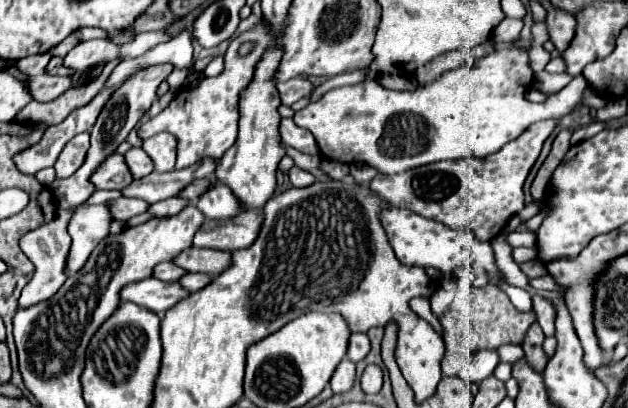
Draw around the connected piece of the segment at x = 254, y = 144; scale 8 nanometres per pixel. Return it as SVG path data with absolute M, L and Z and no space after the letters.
M275 45L269 47L267 53L259 59L249 87L245 87L239 97L239 137L235 145L229 151L225 151L215 169L215 177L229 185L231 191L241 199L241 203L247 205L247 209L261 209L271 199L277 185L277 165L285 155L285 147L279 135L281 99L275 83L275 73L279 69L281 57L283 47Z

